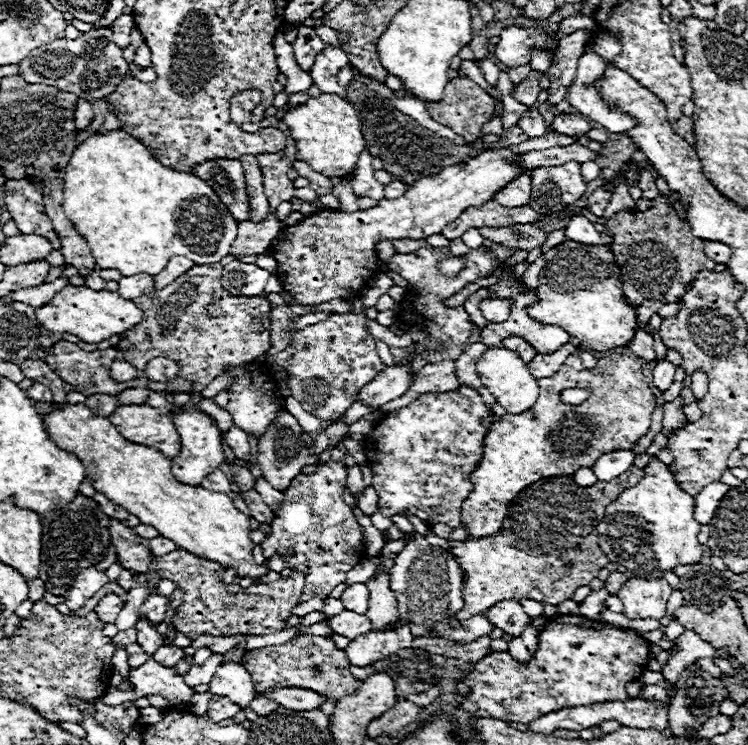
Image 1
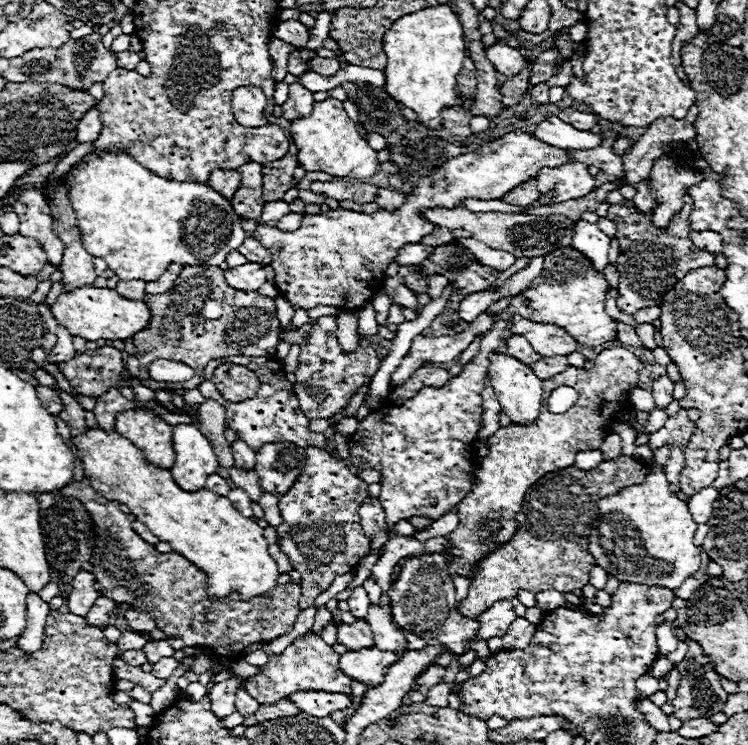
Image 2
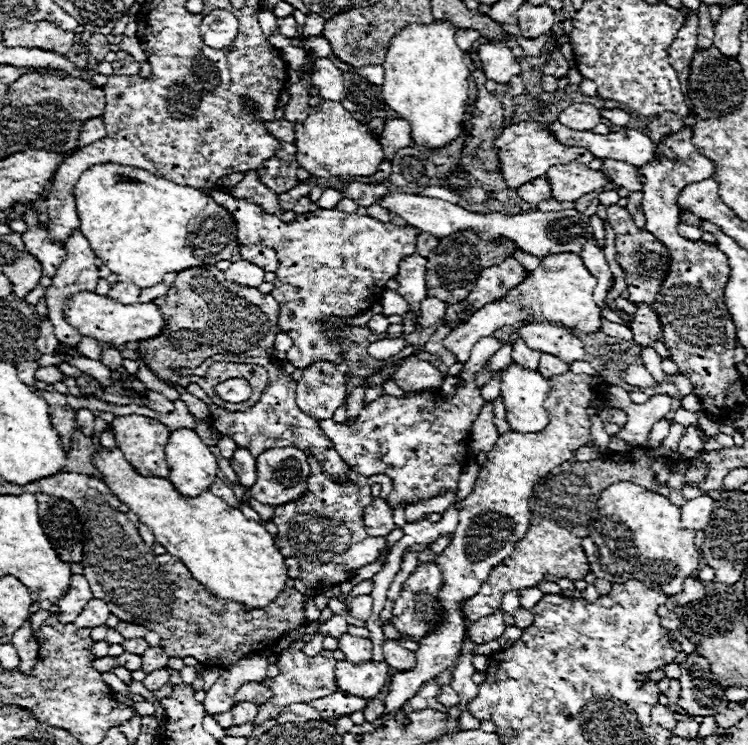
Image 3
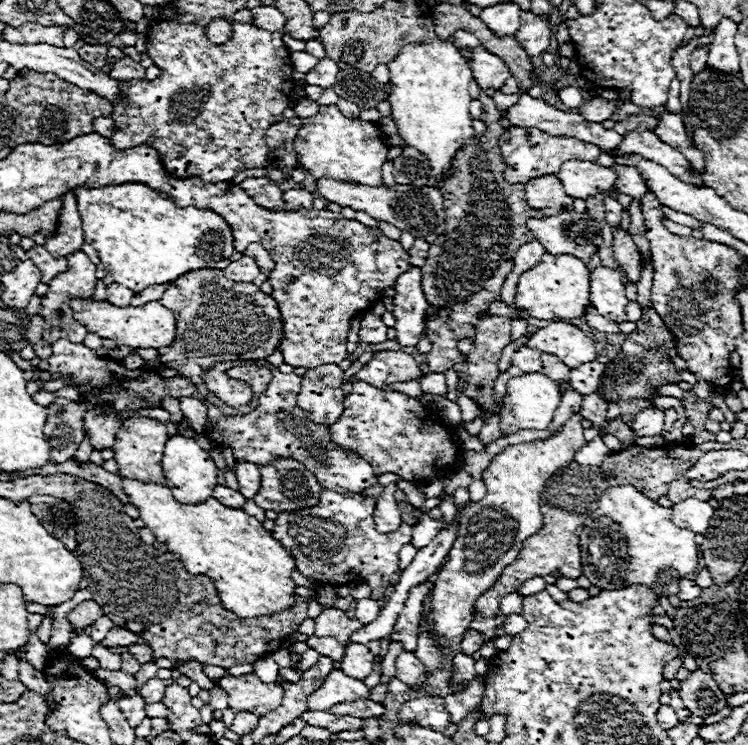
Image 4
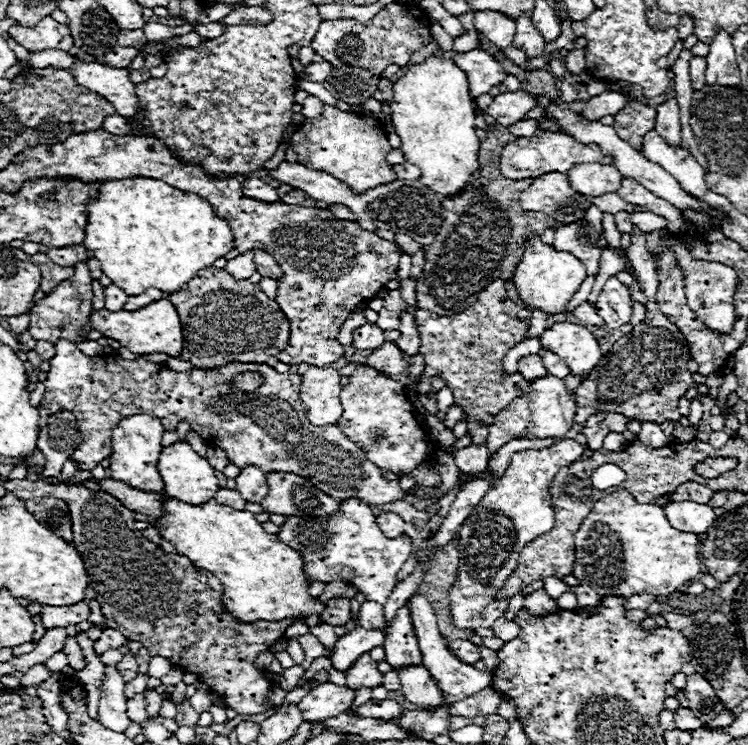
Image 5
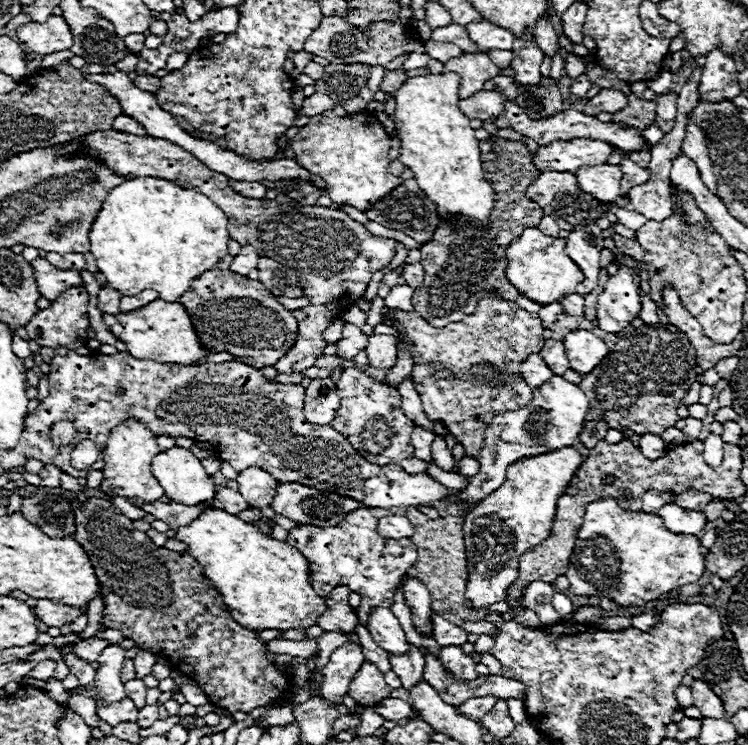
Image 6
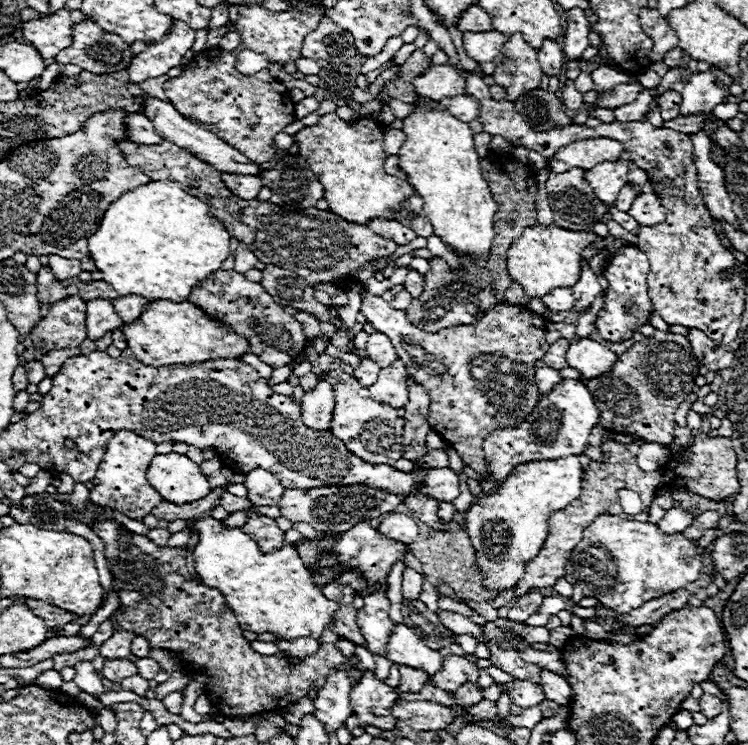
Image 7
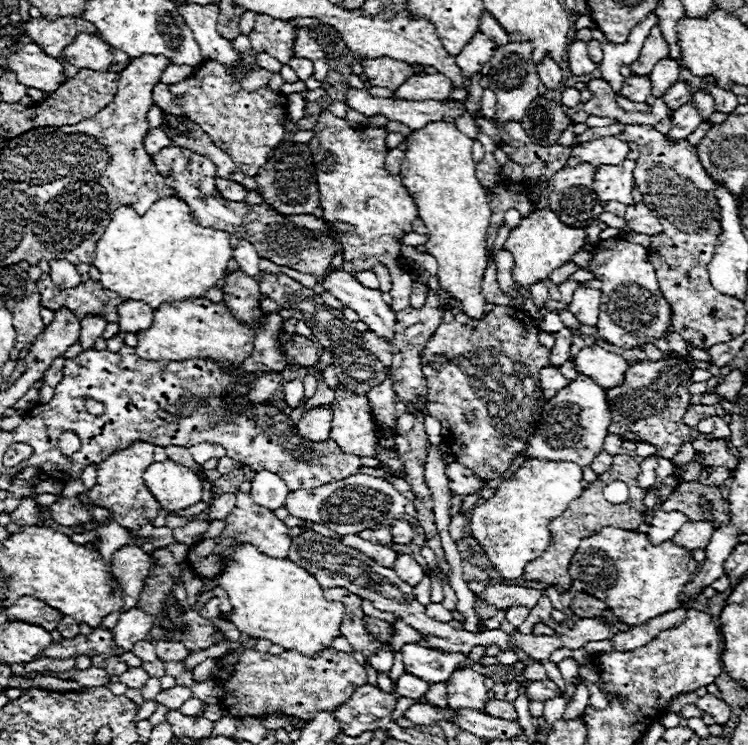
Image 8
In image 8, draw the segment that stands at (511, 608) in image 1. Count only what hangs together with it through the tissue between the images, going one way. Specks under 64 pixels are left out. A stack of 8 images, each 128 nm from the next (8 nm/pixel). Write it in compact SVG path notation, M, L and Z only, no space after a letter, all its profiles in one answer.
M432 684L428 688L428 694L424 698L424 702L432 702L432 706L448 706L446 704L446 684Z

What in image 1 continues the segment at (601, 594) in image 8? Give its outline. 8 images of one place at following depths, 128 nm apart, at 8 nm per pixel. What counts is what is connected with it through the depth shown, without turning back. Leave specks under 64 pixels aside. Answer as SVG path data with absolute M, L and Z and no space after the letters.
M656 456L650 458L650 464L644 468L644 472L646 474L638 486L624 490L620 498L606 506L604 520L598 522L596 528L600 550L612 564L618 566L618 572L624 572L628 578L660 578L678 564L698 564L702 558L702 546L698 544L700 524L694 520L694 498L672 480L668 466L662 464Z

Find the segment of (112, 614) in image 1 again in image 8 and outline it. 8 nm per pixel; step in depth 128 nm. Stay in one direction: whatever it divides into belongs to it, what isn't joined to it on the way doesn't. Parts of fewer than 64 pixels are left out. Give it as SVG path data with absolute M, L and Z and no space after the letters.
M22 596L18 598L18 602L14 606L10 606L6 610L8 620L16 620L16 622L28 622L28 624L36 624L46 628L48 632L56 630L58 620L62 618L62 614L54 608L50 608L48 604L44 604L42 600L36 600L32 596Z

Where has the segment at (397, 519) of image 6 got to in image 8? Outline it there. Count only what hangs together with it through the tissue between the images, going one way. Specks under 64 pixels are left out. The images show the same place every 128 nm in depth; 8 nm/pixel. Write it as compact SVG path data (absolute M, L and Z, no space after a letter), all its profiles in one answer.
M396 520L392 526L390 526L390 534L392 534L392 540L396 544L410 544L416 536L414 532L414 526L408 522L408 520Z

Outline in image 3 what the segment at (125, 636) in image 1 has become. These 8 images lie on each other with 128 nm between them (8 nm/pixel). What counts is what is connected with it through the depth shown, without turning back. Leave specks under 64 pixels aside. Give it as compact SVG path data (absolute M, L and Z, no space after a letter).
M134 638L134 640L124 640L122 642L122 648L126 652L132 652L132 654L140 654L142 656L150 646L148 646L148 642L144 638Z

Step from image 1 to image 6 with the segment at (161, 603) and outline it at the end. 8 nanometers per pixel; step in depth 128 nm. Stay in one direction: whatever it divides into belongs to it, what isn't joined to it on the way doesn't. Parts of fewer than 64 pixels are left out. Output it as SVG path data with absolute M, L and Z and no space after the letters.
M88 638L88 640L82 640L80 644L76 644L70 652L74 656L78 656L80 660L86 660L86 662L96 662L96 658L100 656L100 652L108 646L108 640L98 640L98 638Z

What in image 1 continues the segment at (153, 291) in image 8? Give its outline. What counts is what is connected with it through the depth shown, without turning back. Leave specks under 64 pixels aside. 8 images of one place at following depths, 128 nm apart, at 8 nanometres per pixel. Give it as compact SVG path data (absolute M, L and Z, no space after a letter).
M122 130L104 136L92 134L72 152L64 176L64 214L88 242L96 264L104 270L116 268L124 276L156 276L172 256L184 256L200 266L214 264L230 252L232 242L238 238L238 222L228 214L212 186L194 174L160 166L146 146Z

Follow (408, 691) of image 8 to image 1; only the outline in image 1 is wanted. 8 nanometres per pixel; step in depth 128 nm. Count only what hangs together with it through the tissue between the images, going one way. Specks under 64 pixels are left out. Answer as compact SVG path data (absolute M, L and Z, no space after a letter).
M416 534L416 538L410 540L394 558L394 566L390 570L390 590L396 594L400 620L410 626L414 636L446 638L458 644L470 644L494 630L484 616L480 616L480 620L466 620L464 626L452 626L452 622L448 622L462 608L460 568L444 548L430 546L420 534Z

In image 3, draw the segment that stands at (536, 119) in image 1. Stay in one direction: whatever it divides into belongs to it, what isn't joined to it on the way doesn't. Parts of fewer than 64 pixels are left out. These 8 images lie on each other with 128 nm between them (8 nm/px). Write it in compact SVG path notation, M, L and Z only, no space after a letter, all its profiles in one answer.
M554 122L550 124L550 130L556 134L556 138L568 146L580 146L588 148L596 158L610 158L610 160L622 160L632 166L644 166L644 162L652 162L656 158L656 146L654 142L640 130L624 128L620 132L612 132L608 136L594 134L594 132L580 132L570 130L568 126Z

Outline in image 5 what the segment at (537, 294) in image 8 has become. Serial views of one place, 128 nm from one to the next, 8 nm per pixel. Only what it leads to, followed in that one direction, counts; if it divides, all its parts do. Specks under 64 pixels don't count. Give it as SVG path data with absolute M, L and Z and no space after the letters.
M588 302L576 306L576 308L572 310L572 314L574 314L578 320L582 320L582 322L586 322L586 324L592 324L592 326L600 326L600 324L604 324L604 320L596 314L596 308L590 306Z

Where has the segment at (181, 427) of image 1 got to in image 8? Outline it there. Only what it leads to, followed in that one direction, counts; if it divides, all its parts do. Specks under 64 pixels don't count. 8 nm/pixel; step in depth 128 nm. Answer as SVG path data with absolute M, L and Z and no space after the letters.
M172 460L154 462L144 472L144 482L152 496L158 498L162 510L180 512L202 500L202 480L182 464Z

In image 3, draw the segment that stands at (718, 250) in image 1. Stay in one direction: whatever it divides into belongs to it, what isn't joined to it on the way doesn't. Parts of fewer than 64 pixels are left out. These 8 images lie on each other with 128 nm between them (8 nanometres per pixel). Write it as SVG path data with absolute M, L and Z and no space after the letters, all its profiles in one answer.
M678 224L678 234L686 240L702 240L702 230L698 226L686 226L686 224Z

